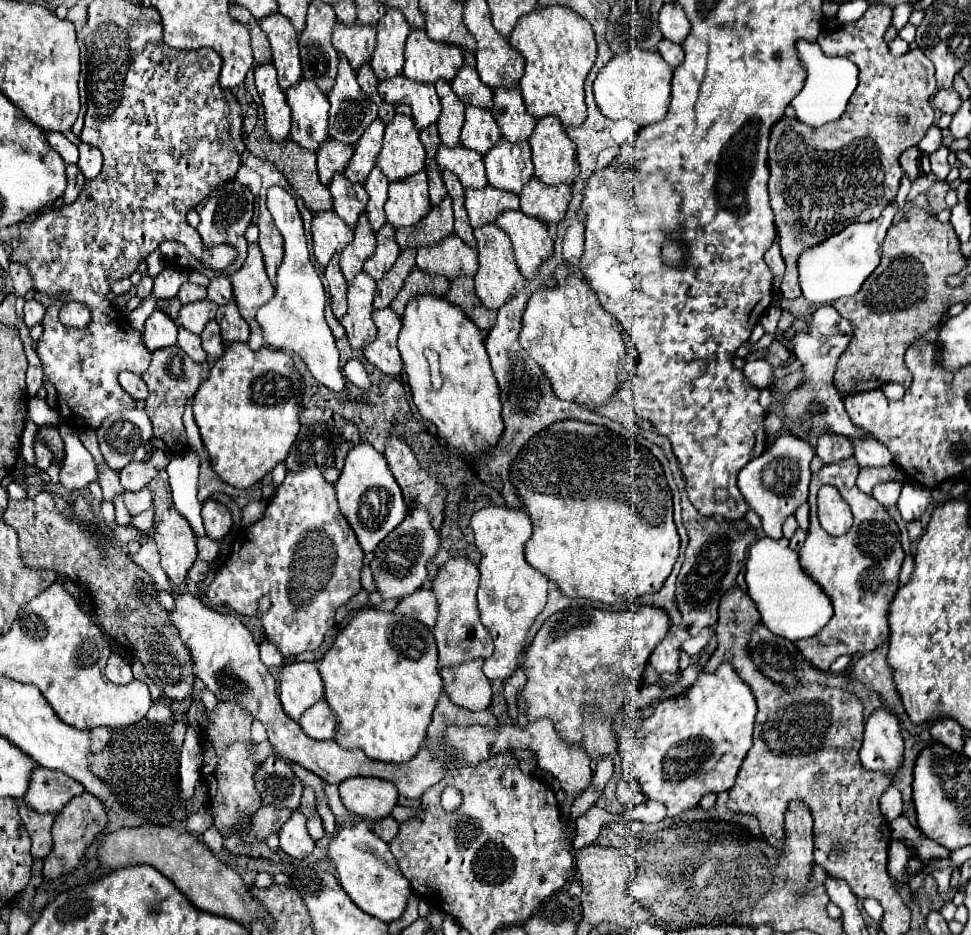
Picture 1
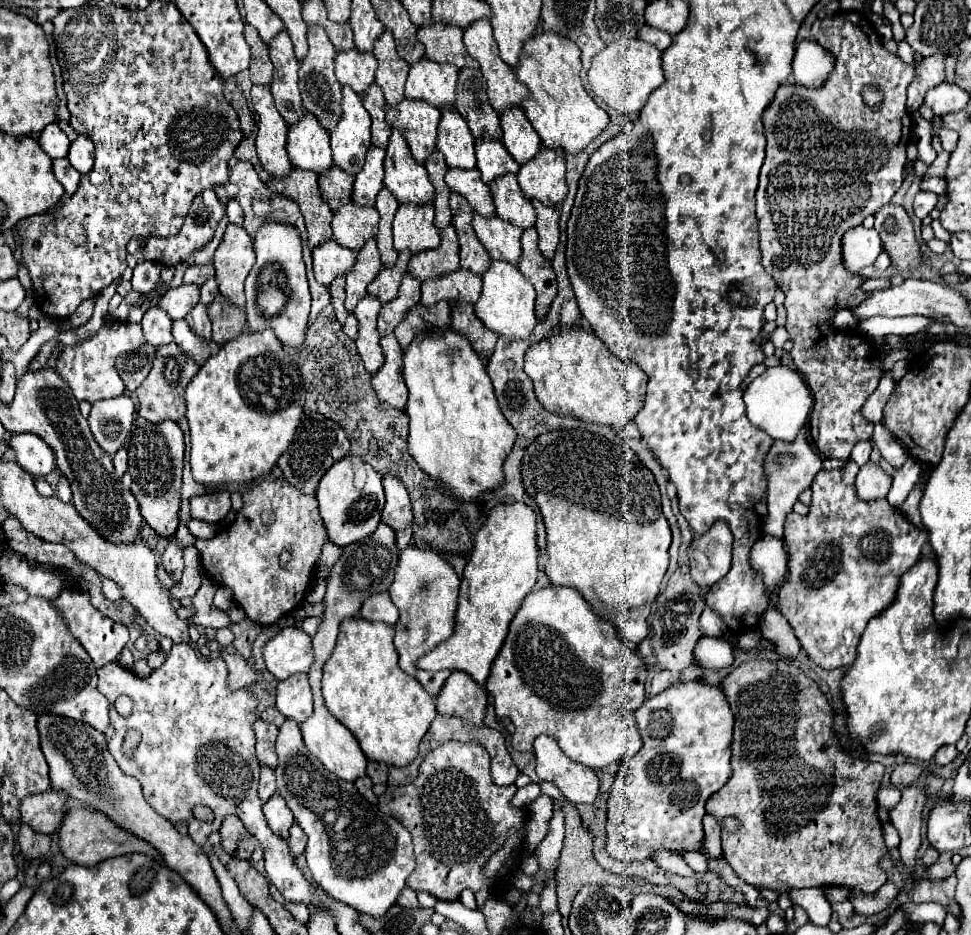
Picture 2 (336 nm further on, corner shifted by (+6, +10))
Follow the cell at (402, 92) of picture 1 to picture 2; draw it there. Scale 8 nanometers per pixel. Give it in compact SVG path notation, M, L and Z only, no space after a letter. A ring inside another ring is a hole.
M403 99L397 107L385 109L385 115L387 125L403 133L413 159L423 165L431 151L435 151L441 111L435 111L435 107L427 107L427 103Z

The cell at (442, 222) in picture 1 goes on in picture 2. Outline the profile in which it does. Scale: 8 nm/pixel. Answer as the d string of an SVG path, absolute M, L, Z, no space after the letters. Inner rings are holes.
M453 225L445 227L441 231L441 245L431 251L421 251L411 257L409 263L409 273L419 279L437 279L441 275L449 275L453 271L459 271L459 243L457 243L457 233Z

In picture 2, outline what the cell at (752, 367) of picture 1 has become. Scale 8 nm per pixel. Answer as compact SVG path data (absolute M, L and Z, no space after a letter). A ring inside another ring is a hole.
M783 365L769 367L763 375L753 379L749 383L749 387L745 389L743 401L747 407L747 417L755 427L763 429L773 439L783 439L789 443L793 443L795 437L799 435L799 431L805 427L809 411L813 407L813 399L809 395L809 389L807 389L803 377Z

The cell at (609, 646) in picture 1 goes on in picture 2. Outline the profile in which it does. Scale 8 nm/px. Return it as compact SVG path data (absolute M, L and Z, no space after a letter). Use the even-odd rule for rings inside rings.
M547 587L547 589L539 589L539 591L533 591L525 597L521 609L517 611L515 619L511 621L511 627L509 627L509 639L505 639L499 655L495 657L493 665L491 665L491 675L485 683L487 691L493 695L493 707L497 711L499 717L507 717L513 721L515 725L515 733L511 737L511 745L513 749L517 751L531 751L533 749L533 741L535 737L539 735L551 735L559 741L559 747L563 747L563 751L573 759L573 761L579 761L591 769L601 769L609 763L615 763L615 761L623 761L623 759L629 759L633 757L639 749L641 749L641 735L639 735L639 729L637 729L637 721L633 717L633 713L643 705L645 701L645 691L643 691L643 683L645 683L645 677L647 677L647 667L645 667L645 661L639 659L633 651L629 651L623 641L619 639L619 633L615 631L615 627L611 627L605 619L599 619L595 615L595 611L591 609L591 605L571 587Z

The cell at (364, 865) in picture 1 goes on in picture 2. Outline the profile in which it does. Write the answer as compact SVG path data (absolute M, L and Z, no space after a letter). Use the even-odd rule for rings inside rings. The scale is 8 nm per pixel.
M285 719L275 743L277 751L277 793L295 815L297 825L307 835L307 867L317 885L333 899L371 917L383 917L395 905L405 879L415 867L413 841L409 831L371 805L353 783L331 775L315 759L301 737L299 723Z

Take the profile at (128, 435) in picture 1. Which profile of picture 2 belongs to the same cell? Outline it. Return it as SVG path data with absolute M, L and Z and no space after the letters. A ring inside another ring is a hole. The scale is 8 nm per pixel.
M127 395L101 399L91 405L89 425L103 451L113 455L127 439L135 419L135 405Z

